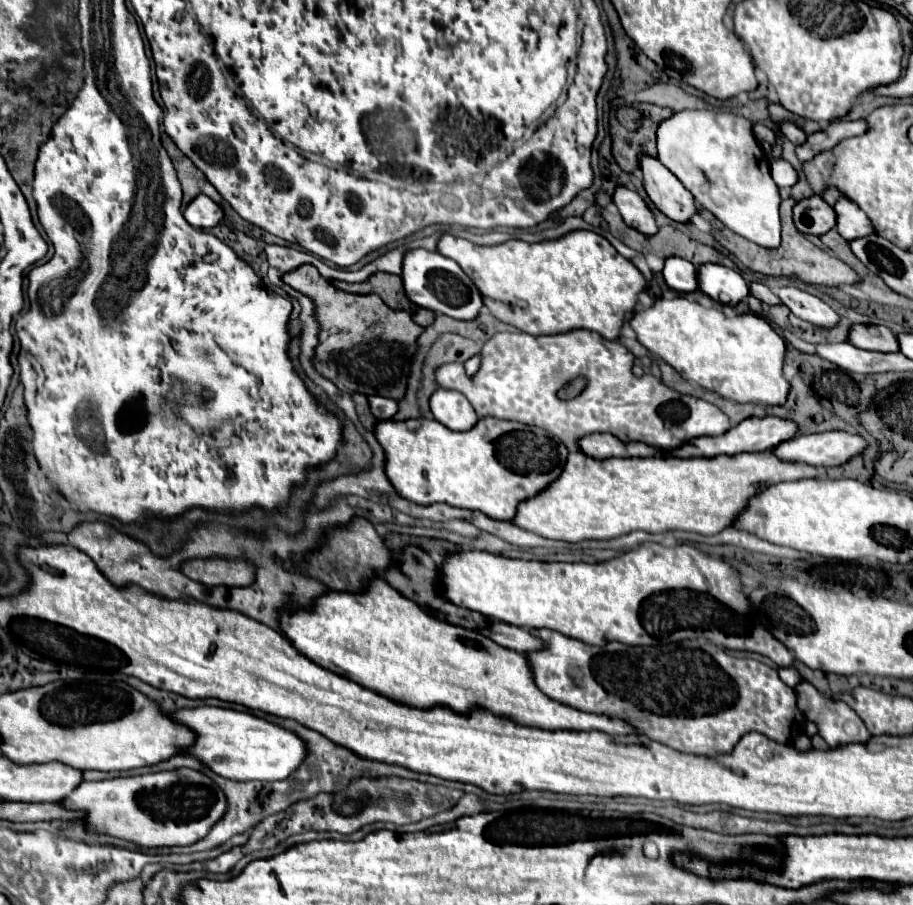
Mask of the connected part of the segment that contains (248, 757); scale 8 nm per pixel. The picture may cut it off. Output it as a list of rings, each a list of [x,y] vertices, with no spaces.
[[[196,707],[180,709],[170,713],[170,717],[182,725],[188,725],[196,733],[196,743],[188,749],[188,753],[206,763],[214,773],[234,781],[282,781],[304,763],[304,757],[308,757],[308,749],[296,733],[246,711]]]

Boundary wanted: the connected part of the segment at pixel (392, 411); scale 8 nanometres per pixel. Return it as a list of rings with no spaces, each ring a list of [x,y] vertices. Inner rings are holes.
[[[372,395],[368,397],[368,403],[370,403],[370,411],[372,415],[378,419],[378,421],[384,421],[384,419],[392,419],[398,411],[398,405],[396,401],[388,399],[388,397],[380,397],[380,395]]]

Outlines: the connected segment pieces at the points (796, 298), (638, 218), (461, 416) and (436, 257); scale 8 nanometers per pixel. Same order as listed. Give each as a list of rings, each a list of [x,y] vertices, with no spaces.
[[[780,287],[776,291],[776,295],[796,317],[800,317],[812,325],[834,327],[838,323],[836,311],[830,305],[826,305],[822,299],[818,299],[806,291],[800,291],[796,287]]]
[[[620,185],[620,187],[616,187],[612,199],[614,199],[614,205],[618,207],[618,211],[628,227],[634,227],[646,235],[654,235],[658,231],[652,211],[648,209],[644,199],[636,191]]]
[[[438,389],[430,397],[430,409],[434,413],[434,419],[452,431],[468,431],[478,421],[476,411],[468,403],[468,399],[458,391]]]
[[[410,249],[402,261],[402,281],[406,297],[420,307],[426,307],[434,313],[442,313],[454,319],[474,319],[482,307],[482,297],[460,265],[436,251]]]

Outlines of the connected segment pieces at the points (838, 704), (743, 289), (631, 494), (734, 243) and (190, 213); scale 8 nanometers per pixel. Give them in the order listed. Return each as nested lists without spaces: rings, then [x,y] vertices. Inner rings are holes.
[[[810,681],[798,683],[794,691],[798,697],[798,709],[804,711],[806,719],[818,727],[818,733],[830,747],[846,743],[864,743],[870,737],[862,719],[844,701],[824,697]],[[848,723],[854,723],[858,727],[856,733],[846,731]]]
[[[714,263],[698,267],[698,287],[722,305],[736,305],[750,293],[748,283],[736,271]]]
[[[570,453],[564,471],[556,481],[552,481],[544,491],[528,501],[520,501],[514,525],[520,529],[528,529],[540,537],[560,539],[560,541],[582,541],[582,539],[610,539],[630,531],[648,531],[648,533],[664,533],[664,531],[696,531],[702,535],[714,535],[732,525],[736,513],[746,507],[746,499],[768,485],[780,481],[794,481],[804,477],[816,477],[816,469],[810,465],[788,463],[776,459],[772,453],[738,453],[738,455],[720,455],[720,457],[694,457],[694,459],[678,459],[678,457],[610,457],[610,459],[594,459],[586,453]]]
[[[789,197],[786,200],[782,200],[782,205],[780,205],[780,219],[782,219],[782,243],[780,243],[780,247],[776,247],[776,249],[766,249],[766,247],[760,247],[760,245],[756,245],[756,243],[752,243],[752,241],[748,241],[748,239],[744,239],[744,237],[740,237],[740,235],[736,235],[736,233],[728,233],[724,227],[720,227],[718,223],[716,223],[716,219],[710,215],[710,213],[702,213],[702,217],[704,219],[708,219],[712,225],[716,225],[714,227],[714,239],[720,243],[720,245],[724,245],[732,255],[736,255],[736,259],[742,263],[742,265],[746,265],[748,269],[752,269],[752,271],[756,271],[756,273],[762,273],[762,275],[774,275],[774,277],[778,277],[778,275],[786,275],[786,277],[798,277],[798,279],[802,279],[802,281],[806,281],[806,283],[818,283],[818,285],[828,285],[828,287],[838,287],[838,285],[850,285],[850,283],[854,283],[854,281],[858,281],[858,275],[846,265],[846,263],[842,263],[838,257],[832,257],[830,253],[826,253],[826,251],[822,251],[820,247],[816,247],[816,245],[812,245],[798,229],[796,229],[796,225],[794,225],[794,221],[792,221],[792,210],[796,201]]]
[[[198,195],[184,211],[184,217],[190,225],[194,227],[200,227],[200,229],[210,229],[210,227],[216,227],[222,217],[224,217],[224,211],[218,203],[214,203],[210,197],[206,195]]]

